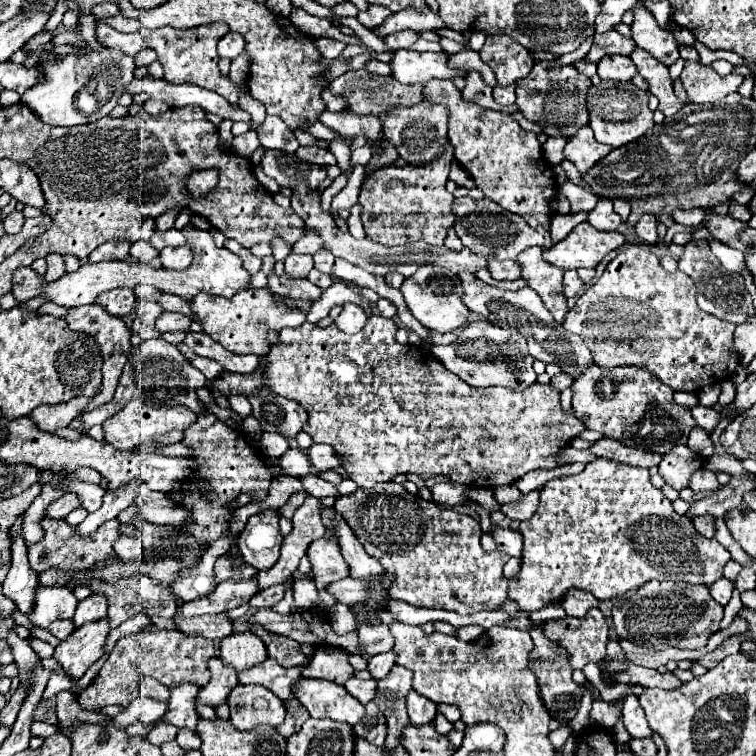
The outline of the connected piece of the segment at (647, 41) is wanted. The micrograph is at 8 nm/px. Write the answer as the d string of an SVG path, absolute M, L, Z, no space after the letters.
M636 7L634 9L634 23L630 27L632 27L634 43L640 49L648 51L662 65L670 67L670 65L674 65L680 59L676 39L668 31L658 27L654 15L648 9Z

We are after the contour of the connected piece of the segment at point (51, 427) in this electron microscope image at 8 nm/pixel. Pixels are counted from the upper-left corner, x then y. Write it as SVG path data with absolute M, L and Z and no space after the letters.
M82 397L82 399L70 401L66 405L42 405L42 407L34 409L34 413L30 413L28 419L34 421L40 431L54 433L58 427L68 427L68 423L84 409L86 403L88 403L88 399Z

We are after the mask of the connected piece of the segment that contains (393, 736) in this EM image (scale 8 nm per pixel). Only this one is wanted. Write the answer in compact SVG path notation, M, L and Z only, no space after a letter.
M394 665L392 671L378 681L374 703L386 717L388 735L384 749L392 751L402 745L402 731L410 725L406 711L406 695L412 691L412 673L406 667Z

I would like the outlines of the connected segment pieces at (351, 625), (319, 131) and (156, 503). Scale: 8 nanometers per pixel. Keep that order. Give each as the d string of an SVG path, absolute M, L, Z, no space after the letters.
M336 603L332 613L330 613L330 627L334 629L336 635L348 635L348 633L354 633L358 629L358 621L354 619L352 611L348 605L342 605L342 603Z
M310 123L310 125L302 125L304 127L304 131L308 131L312 137L316 137L316 139L324 139L324 141L328 141L328 139L334 139L334 133L332 133L332 129L330 127L326 127L326 125L322 125L322 123Z
M140 485L134 505L140 515L154 525L182 525L190 519L188 509L170 503L162 491L150 491L146 485Z

